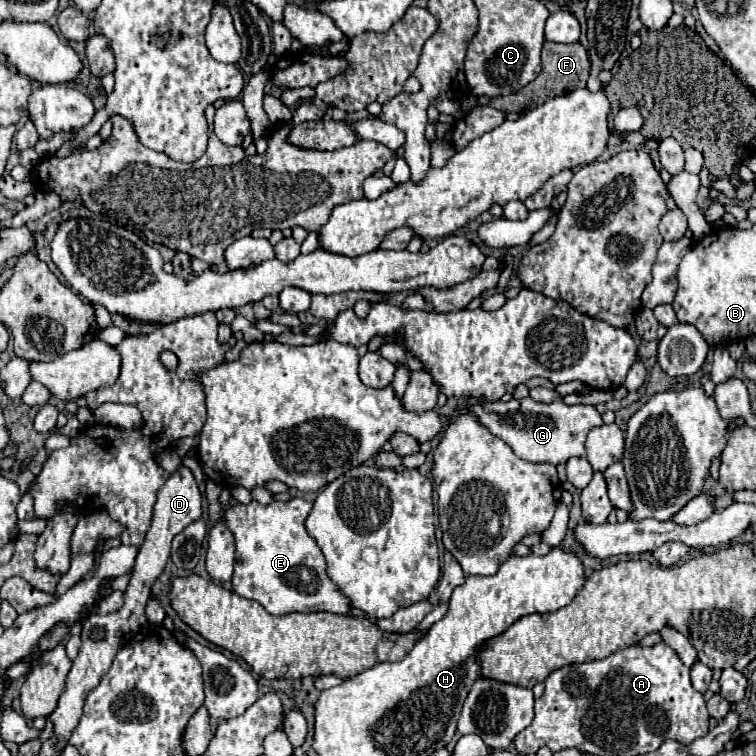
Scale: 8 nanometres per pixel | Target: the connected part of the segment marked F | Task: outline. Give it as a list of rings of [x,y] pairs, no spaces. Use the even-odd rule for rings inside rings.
[[[545,41],[543,53],[541,53],[541,65],[543,65],[543,73],[535,81],[531,81],[529,85],[525,85],[525,89],[513,93],[509,97],[493,97],[493,99],[489,99],[489,107],[499,109],[503,113],[523,115],[523,113],[539,107],[541,103],[549,101],[549,99],[553,99],[557,95],[565,95],[565,93],[571,93],[573,89],[585,87],[587,77],[589,77],[589,59],[587,59],[587,51],[585,51],[585,47],[581,43],[563,45],[563,43]]]

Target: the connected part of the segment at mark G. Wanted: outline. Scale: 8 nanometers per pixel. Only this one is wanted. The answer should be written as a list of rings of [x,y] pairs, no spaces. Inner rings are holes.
[[[531,397],[525,399],[511,399],[507,403],[503,401],[491,401],[485,405],[475,405],[473,413],[479,417],[479,421],[497,437],[501,437],[517,457],[531,461],[531,463],[551,463],[551,465],[559,465],[559,463],[567,463],[571,457],[585,457],[585,437],[593,427],[603,425],[601,415],[597,413],[595,407],[591,405],[565,405],[561,401],[555,403],[537,403]]]

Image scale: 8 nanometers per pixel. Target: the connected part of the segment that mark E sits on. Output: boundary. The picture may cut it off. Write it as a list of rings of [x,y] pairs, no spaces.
[[[293,497],[291,501],[275,501],[267,507],[251,501],[249,505],[231,505],[225,513],[227,527],[235,535],[235,571],[233,591],[245,599],[261,603],[271,615],[329,611],[349,615],[351,603],[339,587],[327,577],[325,557],[305,529],[311,503]]]

